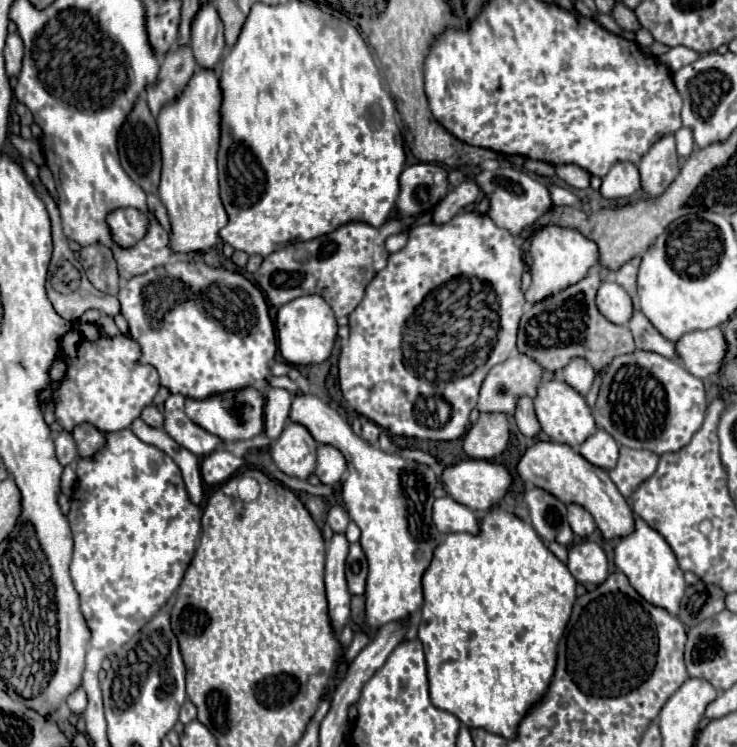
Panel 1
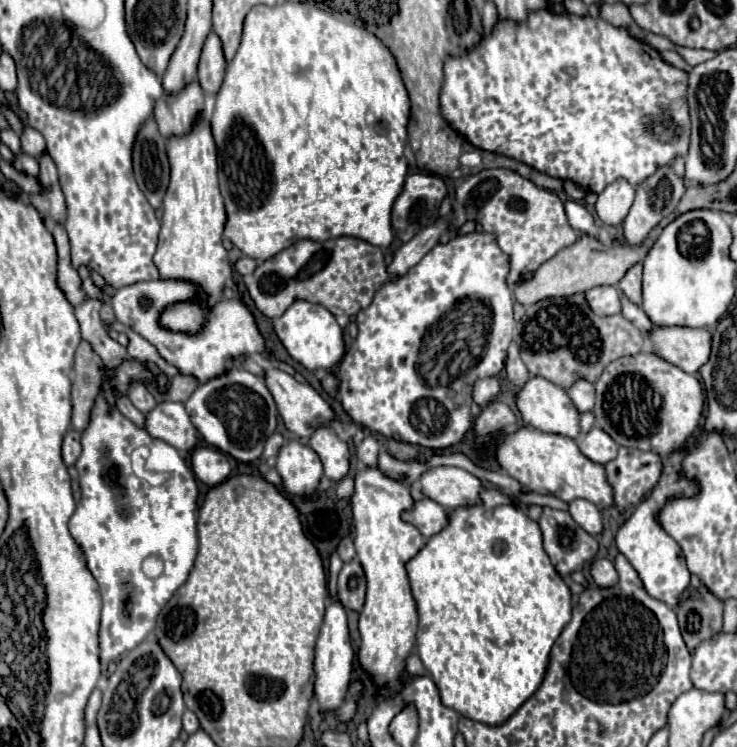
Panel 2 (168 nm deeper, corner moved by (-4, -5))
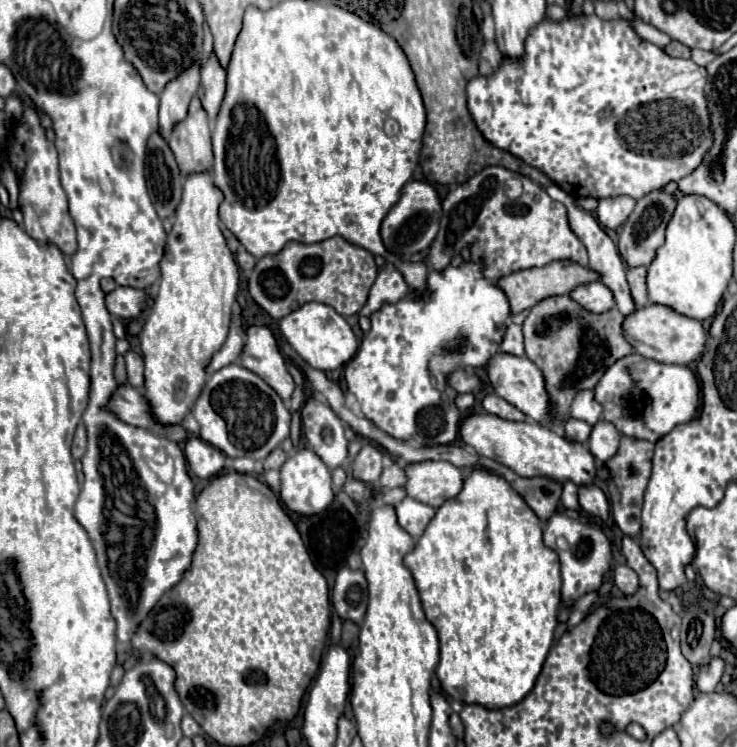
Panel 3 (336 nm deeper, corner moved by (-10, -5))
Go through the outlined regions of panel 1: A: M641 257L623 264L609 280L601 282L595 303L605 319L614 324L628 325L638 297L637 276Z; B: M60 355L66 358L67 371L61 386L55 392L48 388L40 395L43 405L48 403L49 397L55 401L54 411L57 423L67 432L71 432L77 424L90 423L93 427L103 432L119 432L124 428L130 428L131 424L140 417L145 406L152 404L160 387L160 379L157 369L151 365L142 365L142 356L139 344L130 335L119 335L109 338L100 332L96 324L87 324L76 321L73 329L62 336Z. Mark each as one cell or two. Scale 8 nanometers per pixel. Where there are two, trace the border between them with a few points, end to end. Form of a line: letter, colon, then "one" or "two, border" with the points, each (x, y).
A: two, border (609, 279), (614, 280), (634, 300)
B: one

